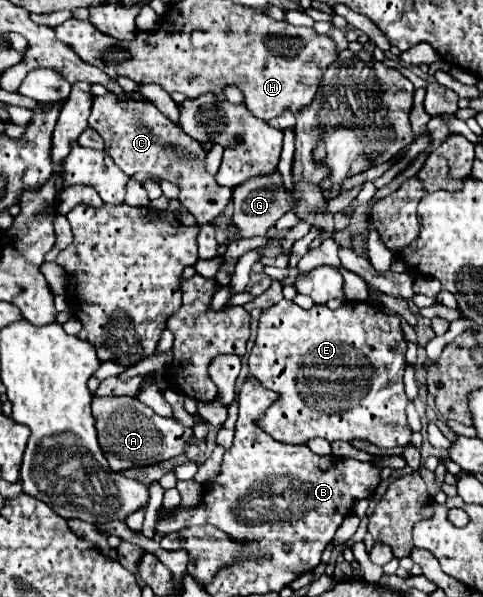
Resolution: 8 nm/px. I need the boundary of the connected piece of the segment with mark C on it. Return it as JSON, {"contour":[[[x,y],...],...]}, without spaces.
{"contour":[[[112,93],[94,97],[90,127],[102,135],[106,145],[104,151],[108,151],[108,155],[122,171],[126,171],[126,175],[146,171],[158,175],[160,179],[172,179],[170,183],[180,189],[178,201],[196,217],[198,223],[212,223],[224,211],[232,189],[216,183],[216,177],[206,171],[202,145],[188,137],[180,125],[172,123],[164,113],[160,113],[152,101],[134,101]]]}

